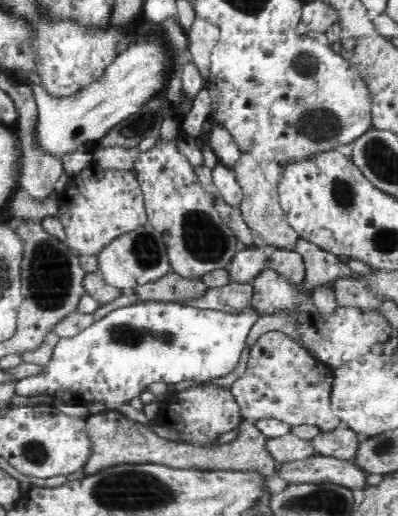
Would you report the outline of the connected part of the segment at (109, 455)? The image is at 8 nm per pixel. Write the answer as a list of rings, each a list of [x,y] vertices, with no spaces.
[[[106,409],[99,414],[91,414],[87,426],[89,426],[88,434],[93,443],[93,456],[80,470],[81,475],[91,475],[110,466],[148,463],[165,465],[170,468],[178,467],[179,469],[254,470],[268,476],[276,476],[276,472],[278,472],[278,468],[276,468],[278,462],[269,453],[266,445],[269,438],[262,434],[257,424],[248,419],[244,419],[239,424],[240,436],[236,440],[212,447],[192,446],[180,442],[166,444],[167,439],[156,435],[150,426],[130,420],[117,410]]]

